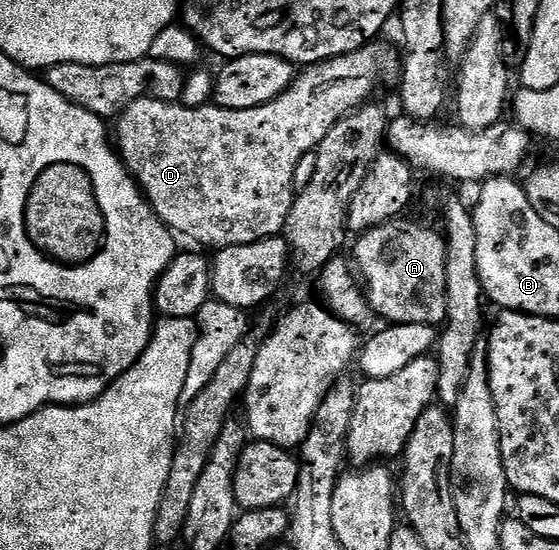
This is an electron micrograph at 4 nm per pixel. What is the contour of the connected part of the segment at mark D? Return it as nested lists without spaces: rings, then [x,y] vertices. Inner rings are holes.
[[[375,39],[362,49],[352,51],[348,55],[333,57],[327,61],[321,61],[315,65],[305,66],[295,76],[294,82],[276,99],[264,103],[260,107],[251,109],[222,109],[220,106],[207,103],[205,105],[187,105],[185,103],[175,103],[173,101],[157,101],[151,97],[141,97],[139,101],[134,101],[128,108],[122,110],[116,118],[118,124],[118,141],[116,137],[116,148],[118,156],[130,170],[134,180],[138,182],[143,194],[148,198],[151,207],[156,211],[156,215],[174,230],[175,234],[191,237],[194,241],[199,241],[202,245],[214,245],[218,249],[227,249],[233,245],[249,245],[251,241],[263,241],[265,237],[277,237],[283,232],[285,227],[285,217],[293,205],[296,196],[294,187],[294,172],[301,157],[306,152],[315,152],[318,144],[328,135],[329,129],[344,116],[353,113],[354,110],[361,108],[375,95],[374,88],[378,84],[390,85],[399,80],[402,76],[402,60],[399,50],[398,53],[390,45],[385,45],[382,39]]]

